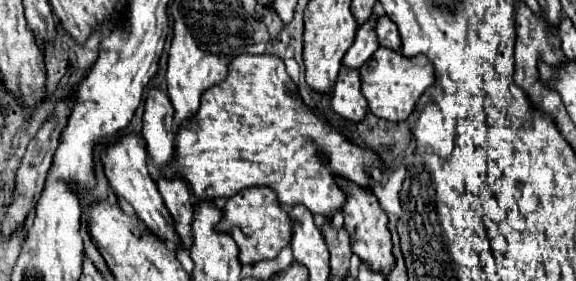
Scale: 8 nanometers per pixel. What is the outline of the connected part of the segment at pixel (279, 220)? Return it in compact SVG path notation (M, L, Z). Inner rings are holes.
M250 187L228 199L224 205L224 217L220 221L220 231L232 235L240 249L240 263L254 265L264 259L274 259L284 247L292 243L292 221L288 213L280 207L276 193L268 187Z

